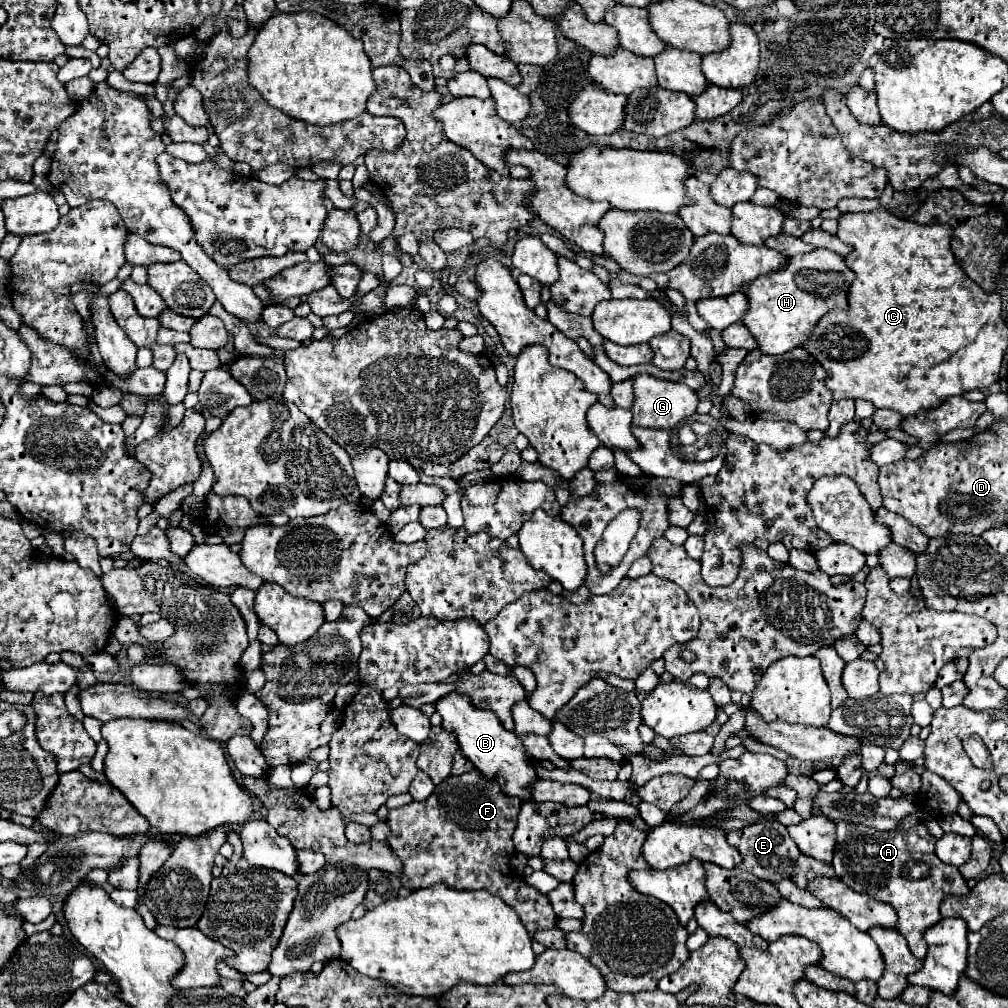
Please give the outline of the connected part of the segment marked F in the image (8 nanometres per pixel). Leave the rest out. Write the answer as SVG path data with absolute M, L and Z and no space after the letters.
M472 770L460 776L448 776L448 780L440 782L434 788L432 796L428 796L428 800L424 802L410 802L402 808L390 810L386 820L386 824L390 826L390 836L386 838L386 842L402 862L402 876L400 876L402 886L410 890L418 890L442 882L458 890L486 890L502 898L520 916L522 924L530 934L534 934L540 928L542 930L554 928L556 914L552 910L548 896L538 892L534 886L526 884L522 876L512 874L510 866L506 864L506 855L514 855L516 852L515 847L512 847L512 832L518 822L520 804L522 800L516 800L514 796L504 796L496 780L488 780L486 776L480 776L478 770Z

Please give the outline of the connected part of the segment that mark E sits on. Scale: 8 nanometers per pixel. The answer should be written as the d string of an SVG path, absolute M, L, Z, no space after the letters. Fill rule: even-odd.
M766 820L766 822L756 822L750 824L746 828L738 828L738 830L730 830L726 832L726 840L728 844L732 844L734 848L738 848L740 856L742 856L742 864L740 868L762 878L768 882L778 882L778 880L792 880L796 886L806 888L808 880L816 878L816 876L836 876L830 864L818 862L814 858L804 856L796 844L792 842L792 838L786 832L786 826L782 826L776 820Z

